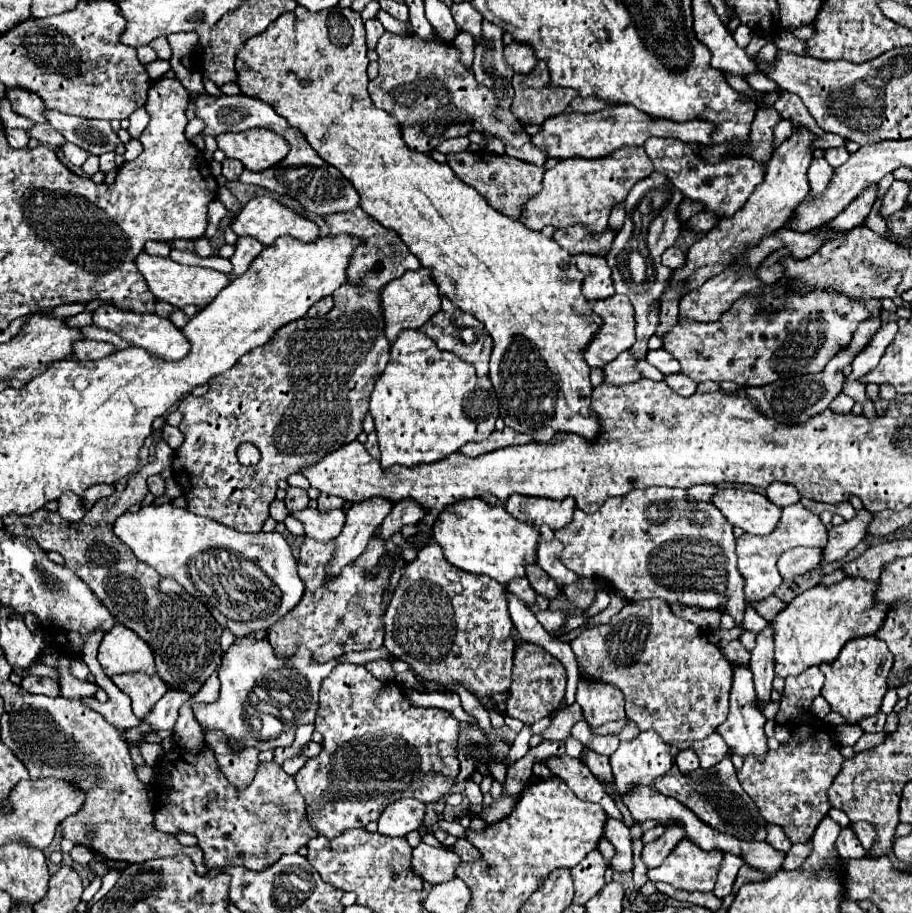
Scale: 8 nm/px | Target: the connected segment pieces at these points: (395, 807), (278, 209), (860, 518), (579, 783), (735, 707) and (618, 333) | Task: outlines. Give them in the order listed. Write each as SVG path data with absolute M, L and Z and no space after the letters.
M399 799L385 807L379 817L377 833L389 837L405 837L409 831L415 831L423 823L425 805L417 803L417 799Z
M255 197L251 199L247 205L243 205L243 209L239 211L239 215L231 221L231 229L235 231L235 235L249 235L255 237L257 241L261 241L263 245L271 245L277 237L281 235L291 235L303 243L309 243L313 239L317 239L319 229L313 221L297 215L293 209L281 205L279 201L275 201L273 197Z
M859 509L853 519L841 523L839 527L831 527L829 543L823 549L821 565L829 563L829 561L843 559L861 539L865 539L869 533L867 529L869 529L869 523L873 521L873 517L875 517L875 513L871 513L867 509Z
M555 755L553 759L547 759L547 767L581 799L581 801L593 801L599 803L603 807L603 811L617 819L623 821L621 811L617 809L615 801L605 795L605 789L601 787L601 783L597 783L597 779L593 777L593 773L589 771L589 767L585 767L585 763L581 763L579 759L573 759L569 755Z
M733 665L733 683L731 683L731 701L729 701L729 715L721 727L717 727L717 733L723 737L723 741L731 747L733 755L749 757L753 755L759 761L765 761L769 753L767 735L763 731L765 727L765 715L757 709L757 697L753 691L753 673L749 665Z
M611 295L607 299L591 301L593 311L603 319L603 325L583 349L589 367L603 367L619 353L627 351L635 339L633 307L627 295Z

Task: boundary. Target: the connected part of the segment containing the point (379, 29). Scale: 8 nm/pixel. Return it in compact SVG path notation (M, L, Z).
M379 19L365 21L365 29L367 29L367 49L375 49L379 37L385 33L385 29L383 29L383 25L381 25Z

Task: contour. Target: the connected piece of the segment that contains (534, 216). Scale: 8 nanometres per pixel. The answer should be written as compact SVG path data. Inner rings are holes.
M621 147L613 151L613 155L605 155L601 159L561 159L553 169L545 171L543 189L537 195L529 197L519 221L533 231L541 231L547 225L561 229L579 223L591 233L603 233L607 229L607 217L611 207L623 203L633 183L651 173L653 163L645 155L643 147Z

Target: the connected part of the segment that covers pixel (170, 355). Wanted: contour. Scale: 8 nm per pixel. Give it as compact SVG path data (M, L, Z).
M99 305L93 311L93 325L119 335L121 339L129 341L131 345L143 347L145 351L149 351L151 357L157 357L157 359L163 359L163 361L177 361L177 359L181 359L189 353L189 341L181 335L181 331L169 319L163 319L155 313L137 315L137 313L131 313L131 311L121 311L113 305Z

